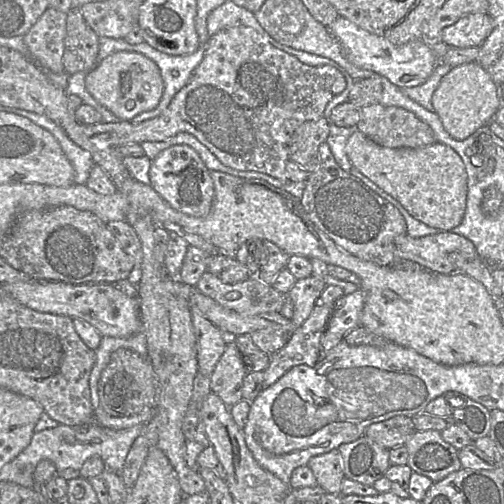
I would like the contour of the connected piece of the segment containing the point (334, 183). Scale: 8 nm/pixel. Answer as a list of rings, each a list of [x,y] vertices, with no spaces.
[[[327,142],[319,146],[320,165],[306,180],[301,203],[310,220],[339,248],[349,254],[382,267],[394,267],[400,260],[395,257],[394,240],[407,235],[406,222],[401,213],[387,200],[371,190],[360,179],[344,171],[336,162]]]

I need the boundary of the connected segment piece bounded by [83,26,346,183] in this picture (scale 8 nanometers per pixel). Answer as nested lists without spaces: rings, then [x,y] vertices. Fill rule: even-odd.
[[[229,27],[209,37],[201,63],[162,114],[139,124],[120,120],[115,123],[83,125],[83,129],[100,149],[141,144],[145,141],[165,141],[186,132],[196,137],[225,166],[239,171],[268,174],[284,183],[290,181],[286,174],[286,164],[290,160],[289,147],[293,132],[302,123],[323,117],[328,102],[345,87],[344,76],[335,68],[306,65],[295,56],[271,45],[251,27]]]

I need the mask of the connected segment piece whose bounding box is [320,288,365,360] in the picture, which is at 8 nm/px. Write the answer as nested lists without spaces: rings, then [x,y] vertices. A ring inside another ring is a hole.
[[[361,288],[344,295],[336,302],[320,343],[320,360],[338,345],[352,329],[360,326],[360,316],[365,303],[365,293]]]

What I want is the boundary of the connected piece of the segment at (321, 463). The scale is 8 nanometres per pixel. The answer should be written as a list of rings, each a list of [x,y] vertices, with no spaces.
[[[337,449],[310,458],[307,465],[313,471],[320,487],[327,493],[340,494],[345,475],[343,461]]]

